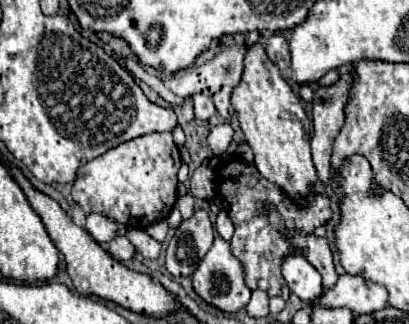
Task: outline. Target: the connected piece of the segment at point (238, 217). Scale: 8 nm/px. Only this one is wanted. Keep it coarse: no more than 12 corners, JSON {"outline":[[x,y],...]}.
{"outline":[[253,162],[215,166],[245,284],[279,296],[285,230],[331,220],[319,192],[299,206]]}

